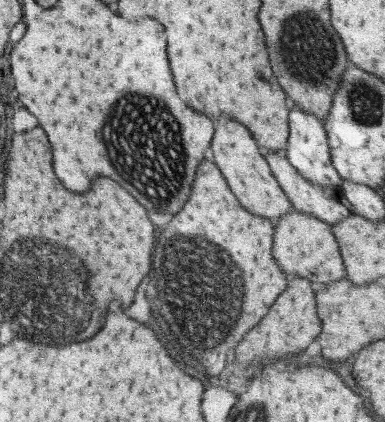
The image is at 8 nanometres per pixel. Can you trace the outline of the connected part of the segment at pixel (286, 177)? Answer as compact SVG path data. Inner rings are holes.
M271 152L267 154L267 162L269 163L271 172L278 180L283 192L287 195L287 198L292 202L292 208L302 212L303 214L310 214L328 225L335 225L341 222L344 218L347 218L353 213L351 203L345 198L341 188L332 186L319 186L306 178L303 178L296 170L291 166L291 163L286 159L284 152Z

